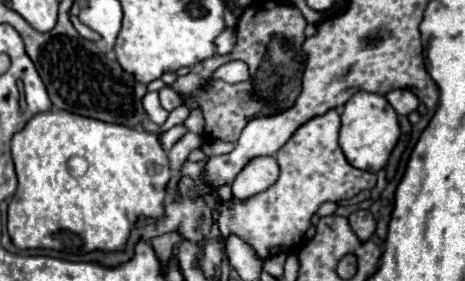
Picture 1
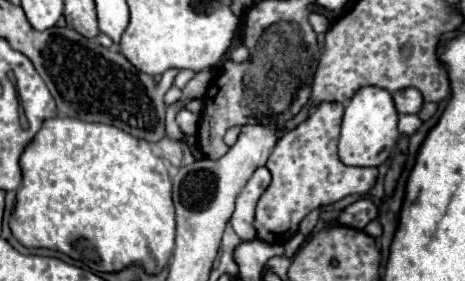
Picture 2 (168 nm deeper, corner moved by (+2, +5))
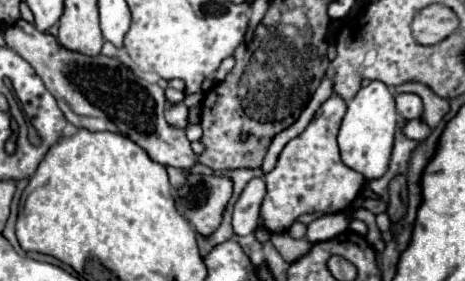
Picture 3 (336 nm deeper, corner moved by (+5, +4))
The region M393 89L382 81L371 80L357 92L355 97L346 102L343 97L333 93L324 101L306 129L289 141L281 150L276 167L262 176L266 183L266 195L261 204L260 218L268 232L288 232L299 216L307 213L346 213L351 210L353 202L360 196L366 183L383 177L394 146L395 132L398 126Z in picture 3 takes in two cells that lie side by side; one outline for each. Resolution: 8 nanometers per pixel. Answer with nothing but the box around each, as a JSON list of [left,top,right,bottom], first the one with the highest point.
[[338,80,398,183],[260,93,366,232]]

